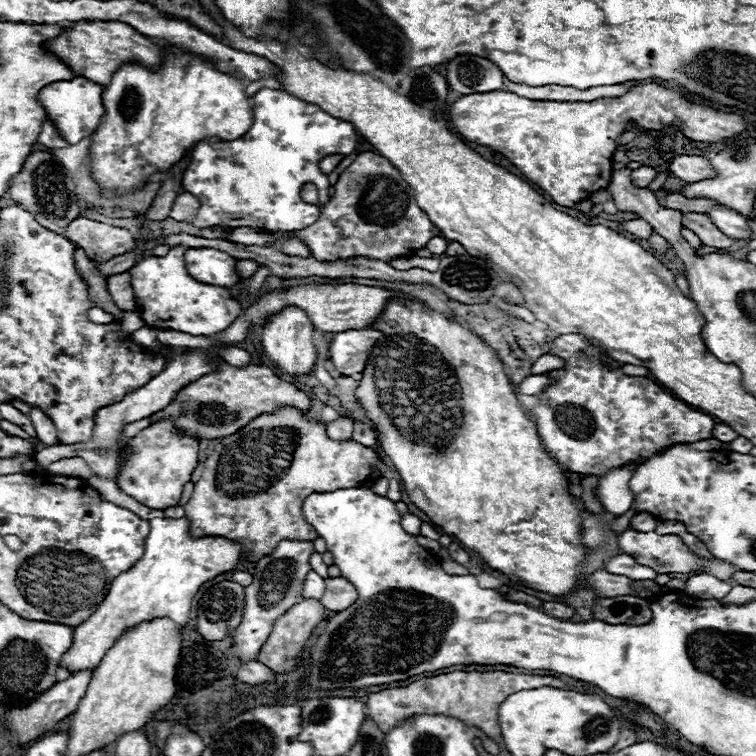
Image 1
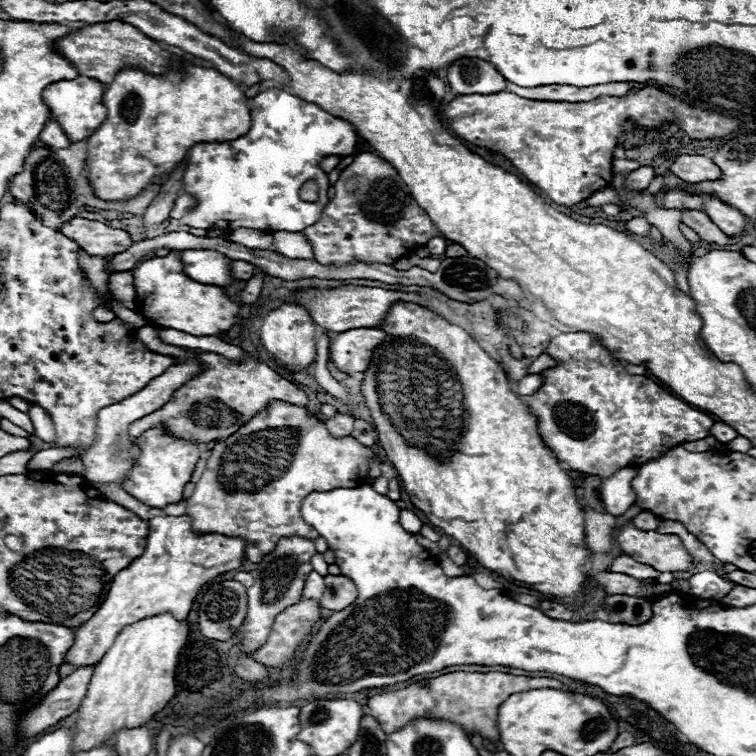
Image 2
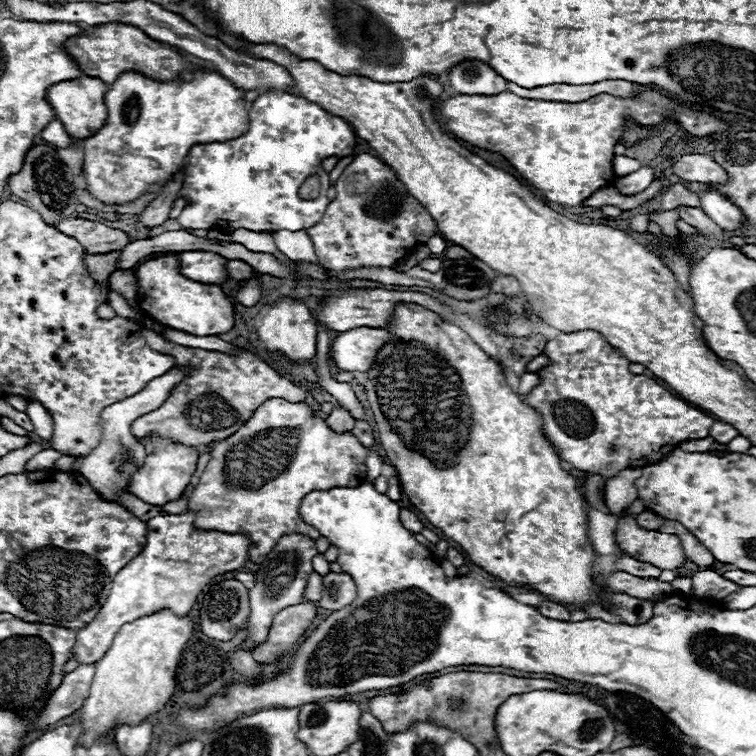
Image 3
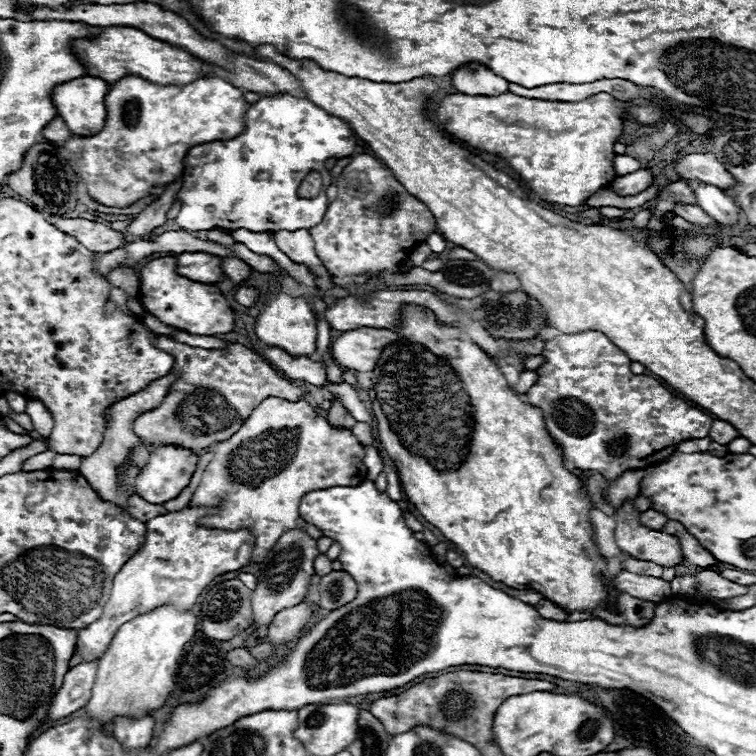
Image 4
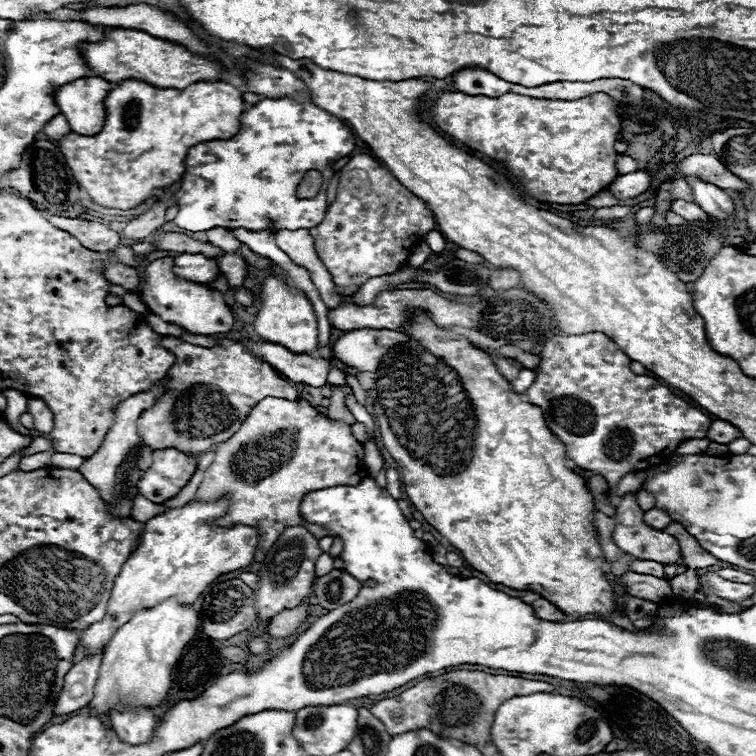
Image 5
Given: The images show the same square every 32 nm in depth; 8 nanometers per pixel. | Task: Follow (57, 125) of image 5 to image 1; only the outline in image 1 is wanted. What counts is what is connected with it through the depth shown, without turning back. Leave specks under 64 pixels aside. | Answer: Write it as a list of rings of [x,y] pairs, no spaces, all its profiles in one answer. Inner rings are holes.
[[[46,120],[46,122],[42,124],[38,142],[42,142],[46,148],[66,148],[66,146],[68,146],[68,142],[60,136],[58,128],[56,128],[50,120]]]

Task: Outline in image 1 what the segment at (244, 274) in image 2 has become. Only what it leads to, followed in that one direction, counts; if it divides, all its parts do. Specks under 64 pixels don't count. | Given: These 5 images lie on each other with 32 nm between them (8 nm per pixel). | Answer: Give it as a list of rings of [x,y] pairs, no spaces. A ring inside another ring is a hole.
[[[238,260],[236,262],[236,274],[240,278],[250,278],[256,272],[256,268],[258,268],[258,264],[254,264],[252,260]]]

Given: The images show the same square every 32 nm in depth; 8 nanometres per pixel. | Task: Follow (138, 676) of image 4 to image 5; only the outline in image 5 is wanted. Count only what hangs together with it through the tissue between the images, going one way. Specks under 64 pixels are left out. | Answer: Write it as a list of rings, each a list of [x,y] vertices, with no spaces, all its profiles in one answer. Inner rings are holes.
[[[168,598],[162,604],[156,604],[152,608],[136,610],[134,616],[114,632],[114,636],[110,638],[110,642],[106,646],[106,654],[104,654],[102,664],[100,664],[98,684],[94,688],[94,698],[90,702],[92,712],[96,712],[96,716],[108,716],[110,708],[120,708],[122,704],[158,706],[170,690],[172,670],[174,670],[184,646],[196,634],[198,624],[200,624],[200,618],[198,618],[196,610],[192,606],[180,606],[176,598]]]

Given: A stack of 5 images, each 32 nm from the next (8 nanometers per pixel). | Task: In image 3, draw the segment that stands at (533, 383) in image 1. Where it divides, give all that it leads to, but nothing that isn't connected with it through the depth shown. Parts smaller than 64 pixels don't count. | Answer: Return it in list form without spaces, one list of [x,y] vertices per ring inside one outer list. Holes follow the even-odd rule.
[[[524,372],[520,376],[520,386],[518,386],[518,394],[528,394],[536,384],[538,384],[540,376],[536,372]]]

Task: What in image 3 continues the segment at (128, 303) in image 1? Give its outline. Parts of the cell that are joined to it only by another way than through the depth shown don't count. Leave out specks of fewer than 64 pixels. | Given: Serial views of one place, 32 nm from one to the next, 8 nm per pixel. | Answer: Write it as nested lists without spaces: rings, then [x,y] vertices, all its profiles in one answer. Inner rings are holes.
[[[132,268],[130,270],[114,270],[108,276],[108,284],[112,290],[122,292],[128,302],[134,302],[138,296],[138,282],[136,282],[136,274]]]

